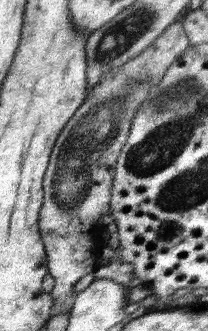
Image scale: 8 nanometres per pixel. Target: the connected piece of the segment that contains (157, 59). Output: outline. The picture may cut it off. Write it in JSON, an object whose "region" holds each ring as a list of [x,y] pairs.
{"region":[[[180,22],[170,25],[162,35],[152,42],[152,45],[143,49],[143,52],[140,52],[138,56],[123,63],[123,66],[108,72],[91,89],[85,102],[71,117],[63,131],[59,133],[43,180],[43,192],[46,194],[46,199],[43,201],[43,208],[39,213],[39,230],[47,244],[48,265],[55,278],[55,287],[50,293],[55,298],[54,315],[59,314],[62,310],[70,309],[70,305],[66,305],[66,301],[70,299],[70,295],[74,297],[75,294],[72,293],[74,285],[78,283],[80,277],[84,277],[96,269],[98,257],[96,257],[96,245],[92,245],[90,225],[94,229],[100,229],[98,219],[102,215],[110,213],[110,194],[112,194],[115,165],[130,136],[133,117],[148,100],[149,93],[151,93],[150,85],[158,85],[160,80],[167,75],[171,65],[176,63],[191,46],[183,25]]]}

